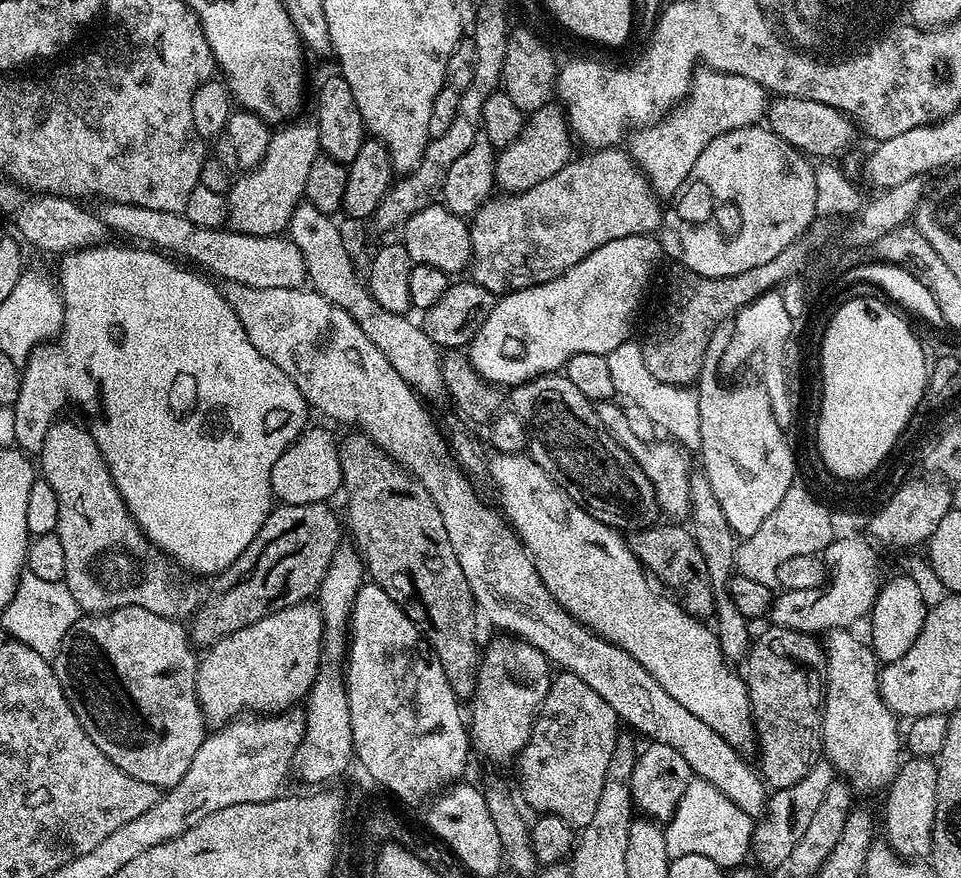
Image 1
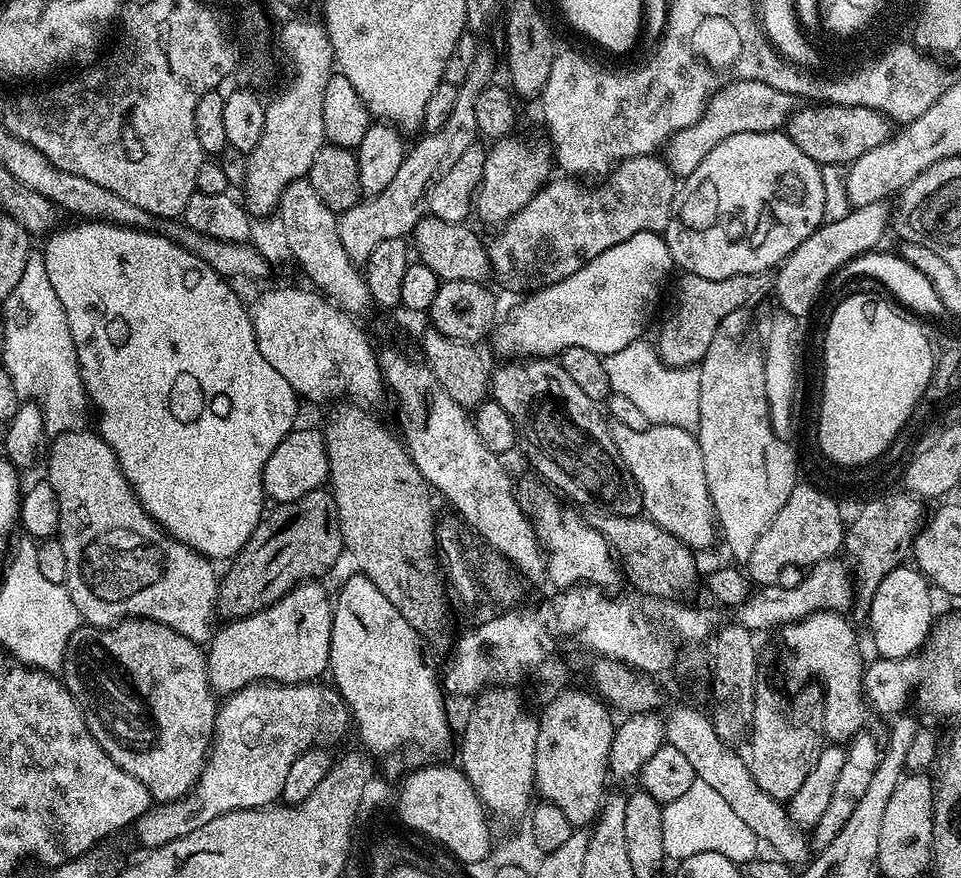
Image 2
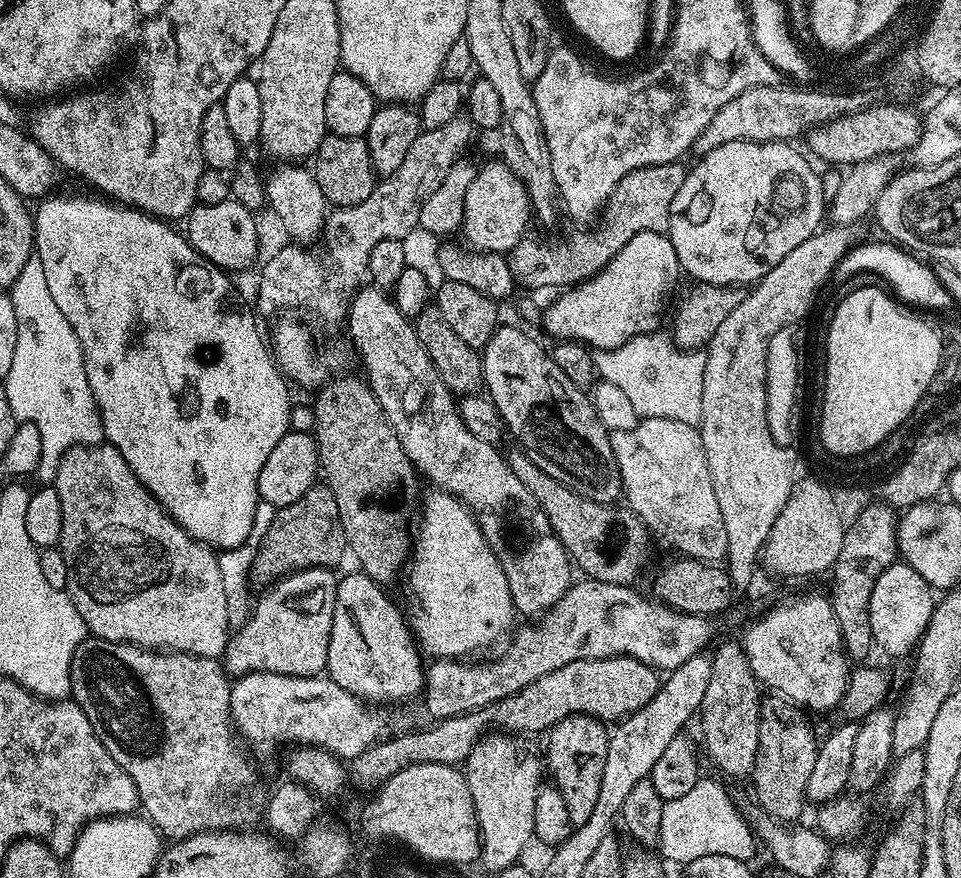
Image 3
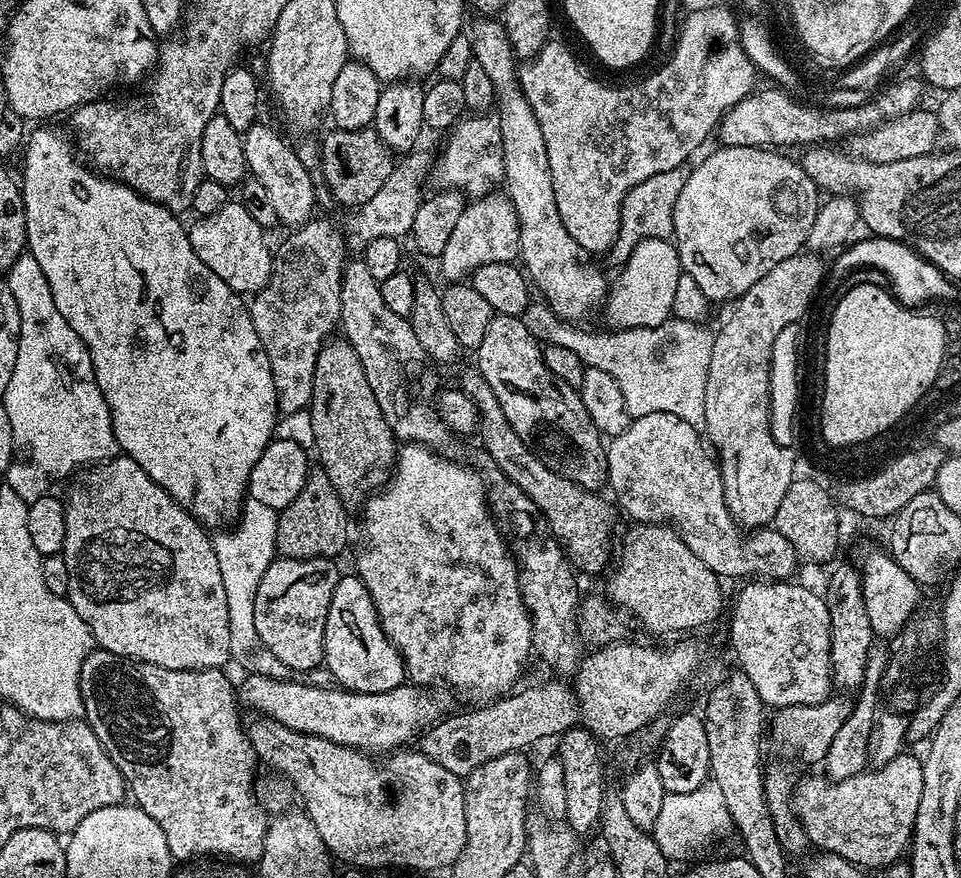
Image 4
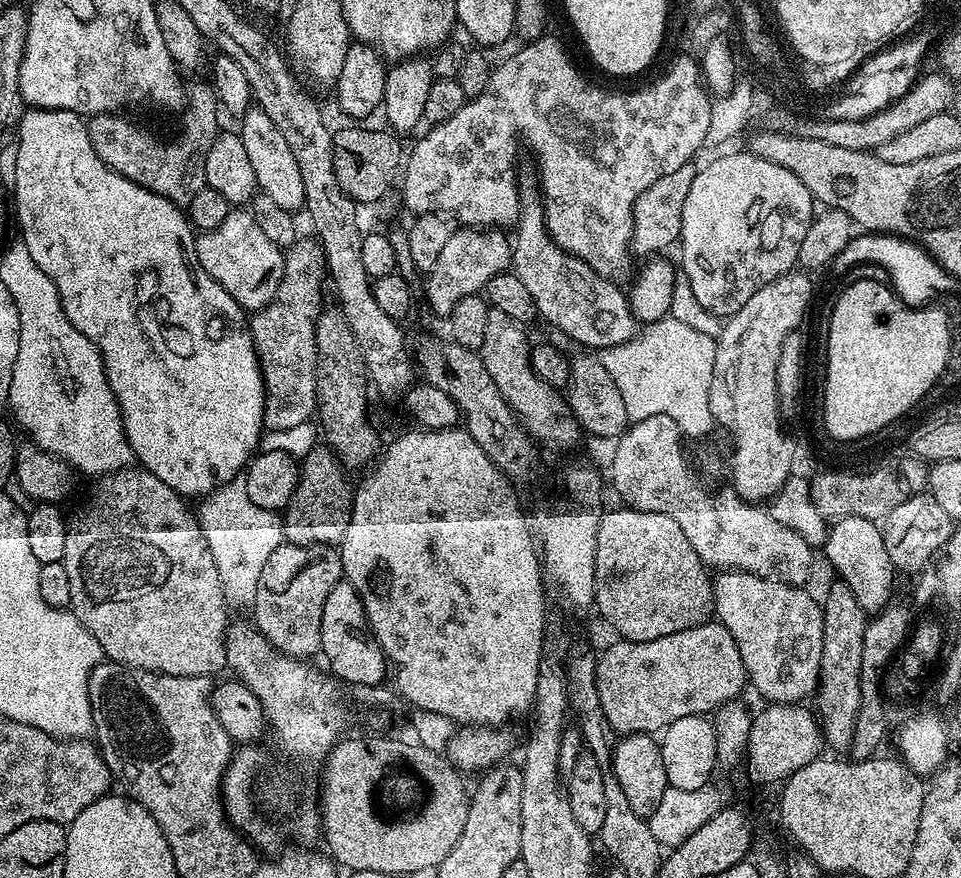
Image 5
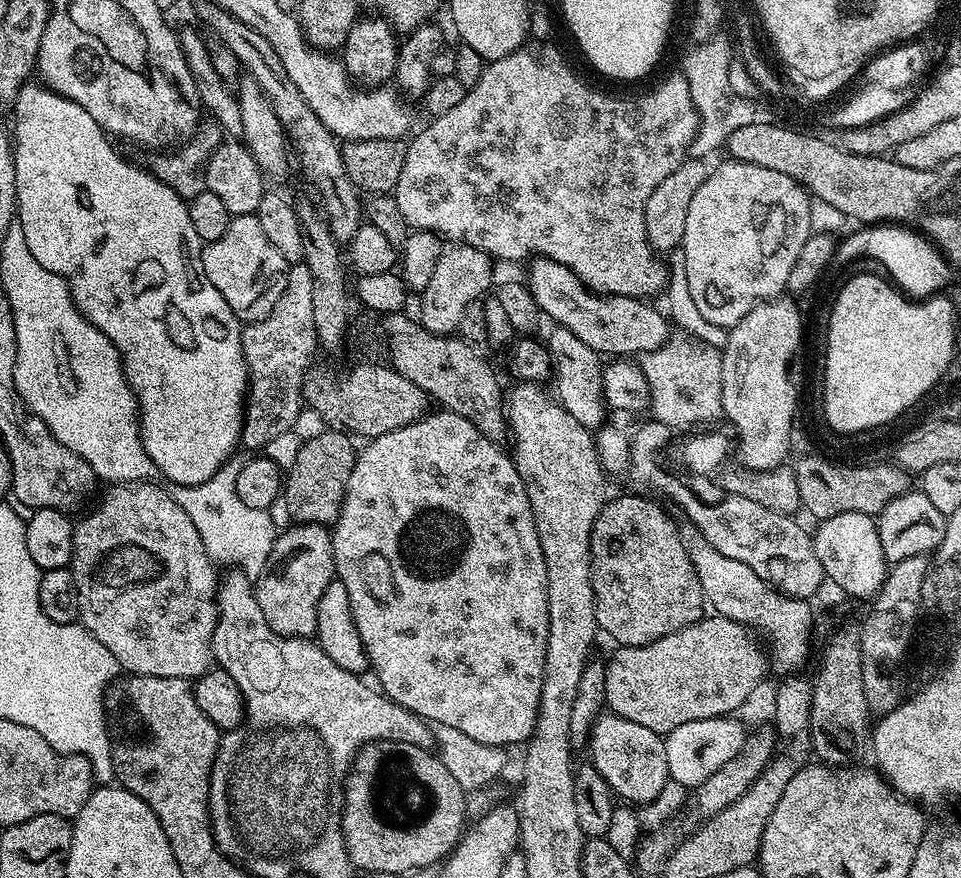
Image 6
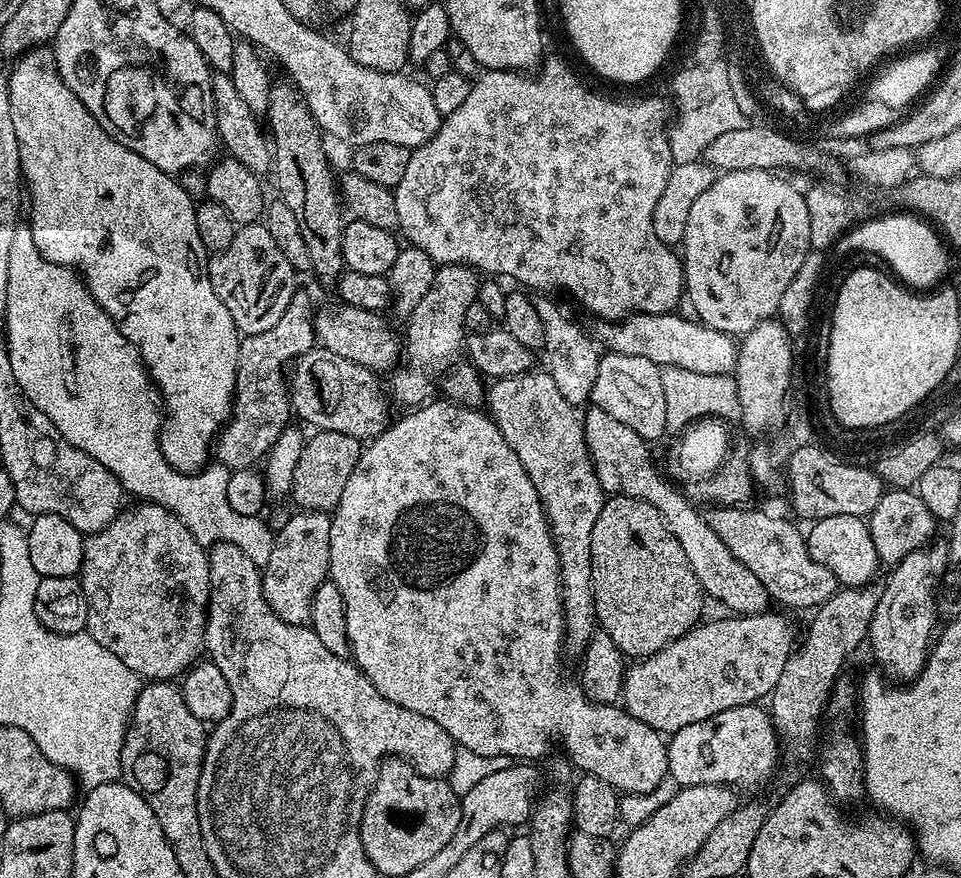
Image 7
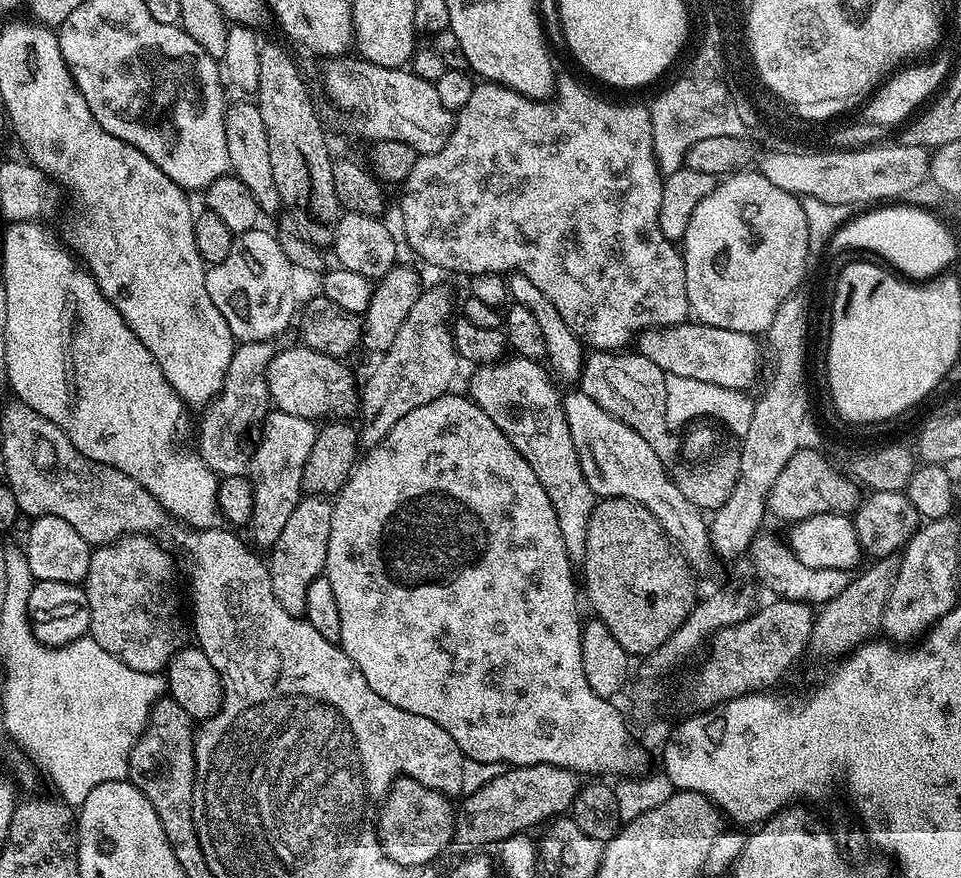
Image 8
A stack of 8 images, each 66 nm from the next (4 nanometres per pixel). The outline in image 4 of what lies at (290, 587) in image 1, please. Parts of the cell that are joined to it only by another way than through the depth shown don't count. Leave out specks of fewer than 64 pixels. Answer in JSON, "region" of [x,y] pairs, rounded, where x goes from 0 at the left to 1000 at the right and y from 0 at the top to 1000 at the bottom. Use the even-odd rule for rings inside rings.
{"region":[[[336,535],[326,536],[322,541],[320,548],[314,554],[314,558],[310,558],[310,567],[306,567],[306,572],[302,572],[302,576],[298,576],[290,584],[287,615],[288,630],[292,634],[309,638],[327,636],[328,633],[353,634],[353,629],[362,620],[362,583],[363,580],[356,572],[352,558],[348,558],[348,554],[343,551],[343,544],[339,542]]]}

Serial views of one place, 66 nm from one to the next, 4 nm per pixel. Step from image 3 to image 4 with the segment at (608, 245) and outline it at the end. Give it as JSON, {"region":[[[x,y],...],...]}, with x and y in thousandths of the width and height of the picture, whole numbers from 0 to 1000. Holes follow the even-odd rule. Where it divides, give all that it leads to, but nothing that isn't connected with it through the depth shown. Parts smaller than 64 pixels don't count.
{"region":[[[715,190],[693,194],[693,198],[681,198],[681,203],[672,203],[672,207],[664,207],[651,221],[645,236],[645,261],[643,271],[631,288],[631,295],[640,303],[647,303],[656,294],[660,280],[672,271],[696,272],[701,265],[701,235],[706,230],[706,221],[710,221],[710,212],[714,212]]]}

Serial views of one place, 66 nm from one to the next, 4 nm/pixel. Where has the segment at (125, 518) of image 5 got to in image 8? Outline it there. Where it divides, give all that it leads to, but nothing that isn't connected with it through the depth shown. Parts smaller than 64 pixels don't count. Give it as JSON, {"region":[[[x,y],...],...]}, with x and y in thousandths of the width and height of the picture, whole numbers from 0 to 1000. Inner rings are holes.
{"region":[[[154,608],[128,610],[116,622],[104,622],[94,636],[94,649],[85,666],[94,686],[94,713],[92,720],[110,745],[119,745],[135,763],[170,767],[179,746],[193,732],[194,706],[187,703],[187,674],[183,671],[183,642],[171,624],[161,620]]]}

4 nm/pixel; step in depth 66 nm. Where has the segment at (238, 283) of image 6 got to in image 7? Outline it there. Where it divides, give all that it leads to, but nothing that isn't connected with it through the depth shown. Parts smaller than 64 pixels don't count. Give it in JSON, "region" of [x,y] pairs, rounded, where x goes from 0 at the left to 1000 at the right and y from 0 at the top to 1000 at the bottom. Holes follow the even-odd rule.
{"region":[[[275,254],[247,259],[243,276],[239,276],[235,285],[224,288],[215,302],[219,326],[223,326],[223,335],[231,339],[231,349],[239,353],[247,378],[254,383],[273,380],[298,358],[304,337],[296,337],[296,331],[306,315],[306,306],[298,298],[293,285],[289,285],[285,271],[281,271],[281,262],[277,262]]]}

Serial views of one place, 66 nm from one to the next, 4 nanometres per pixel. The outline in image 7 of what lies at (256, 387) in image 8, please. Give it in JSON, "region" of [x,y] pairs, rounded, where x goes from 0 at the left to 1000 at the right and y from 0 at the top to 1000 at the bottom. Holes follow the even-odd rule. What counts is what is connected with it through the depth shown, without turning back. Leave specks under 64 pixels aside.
{"region":[[[316,333],[307,334],[304,337],[302,349],[298,349],[298,358],[293,358],[293,362],[289,362],[289,368],[286,371],[281,371],[281,376],[277,376],[273,380],[254,383],[251,386],[246,409],[246,448],[241,451],[241,472],[223,502],[223,519],[230,530],[240,535],[261,533],[270,530],[278,521],[285,503],[296,493],[296,489],[301,486],[303,478],[300,477],[305,477],[306,474],[298,420],[314,403],[322,401],[328,392],[327,345],[325,346],[324,339]]]}

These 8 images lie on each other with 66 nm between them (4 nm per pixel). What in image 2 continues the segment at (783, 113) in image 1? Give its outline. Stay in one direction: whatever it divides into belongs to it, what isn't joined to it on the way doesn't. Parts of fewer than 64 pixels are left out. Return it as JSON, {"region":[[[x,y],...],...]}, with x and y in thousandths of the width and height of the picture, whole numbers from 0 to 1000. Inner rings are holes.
{"region":[[[850,117],[848,121],[832,121],[824,129],[818,142],[820,156],[848,187],[872,186],[884,188],[901,171],[918,166],[930,151],[929,138],[919,132],[914,125],[901,121],[881,123],[875,118]],[[841,122],[841,123],[837,123]]]}

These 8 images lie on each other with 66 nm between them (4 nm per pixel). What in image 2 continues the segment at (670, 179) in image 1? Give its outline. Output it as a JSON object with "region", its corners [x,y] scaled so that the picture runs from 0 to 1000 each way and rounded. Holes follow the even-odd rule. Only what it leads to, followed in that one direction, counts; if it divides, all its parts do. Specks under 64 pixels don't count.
{"region":[[[764,91],[754,95],[742,104],[737,120],[733,122],[730,134],[726,134],[722,144],[714,144],[714,148],[706,148],[695,158],[689,170],[689,181],[700,200],[717,200],[722,194],[726,194],[726,185],[730,185],[730,180],[735,180],[735,175],[739,175],[739,171],[743,171],[747,162],[755,162],[760,153],[785,153],[815,147],[829,122],[829,110],[814,107],[814,103],[797,98],[797,93]]]}

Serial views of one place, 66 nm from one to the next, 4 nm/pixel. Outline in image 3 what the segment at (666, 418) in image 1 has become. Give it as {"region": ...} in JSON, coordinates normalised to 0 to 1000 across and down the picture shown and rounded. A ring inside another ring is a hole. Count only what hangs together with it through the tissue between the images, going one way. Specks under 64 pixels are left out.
{"region":[[[684,379],[661,383],[641,396],[619,397],[616,411],[621,427],[644,440],[669,477],[701,476],[726,485],[730,469],[734,405],[728,399],[706,396],[696,384]]]}

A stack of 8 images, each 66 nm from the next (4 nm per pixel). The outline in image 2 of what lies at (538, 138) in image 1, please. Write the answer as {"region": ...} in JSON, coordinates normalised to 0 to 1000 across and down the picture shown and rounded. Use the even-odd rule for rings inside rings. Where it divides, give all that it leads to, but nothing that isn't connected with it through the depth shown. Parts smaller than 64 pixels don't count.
{"region":[[[534,157],[517,158],[506,172],[506,189],[502,191],[502,207],[493,229],[494,249],[504,255],[523,257],[543,235],[556,226],[561,214],[570,208],[576,196],[576,178],[573,172],[557,173],[549,164],[539,164]]]}

